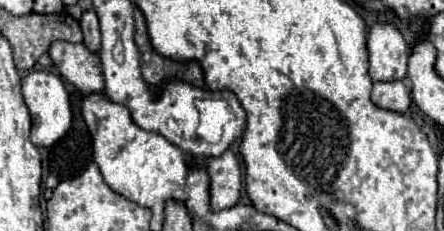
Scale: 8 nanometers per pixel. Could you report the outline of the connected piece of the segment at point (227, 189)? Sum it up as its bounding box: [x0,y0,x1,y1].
[208,151,242,211]

